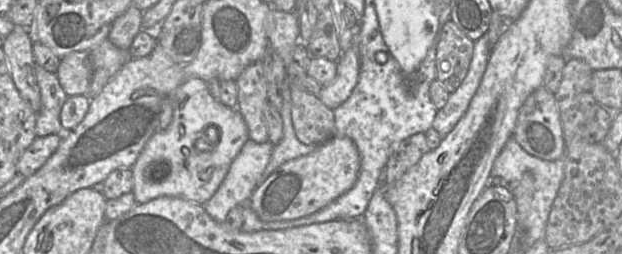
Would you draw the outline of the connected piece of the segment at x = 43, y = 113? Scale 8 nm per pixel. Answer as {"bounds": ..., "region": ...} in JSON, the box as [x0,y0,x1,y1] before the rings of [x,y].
{"bounds":[36,65,68,136],"region":[[[36,65],[37,81],[41,94],[41,107],[37,112],[36,136],[63,133],[60,113],[68,95],[62,88],[57,73]]]}

